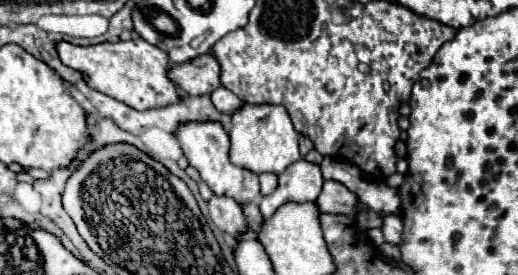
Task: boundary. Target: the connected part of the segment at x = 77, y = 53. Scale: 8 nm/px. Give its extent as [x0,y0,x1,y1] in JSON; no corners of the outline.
[56,37,180,111]

